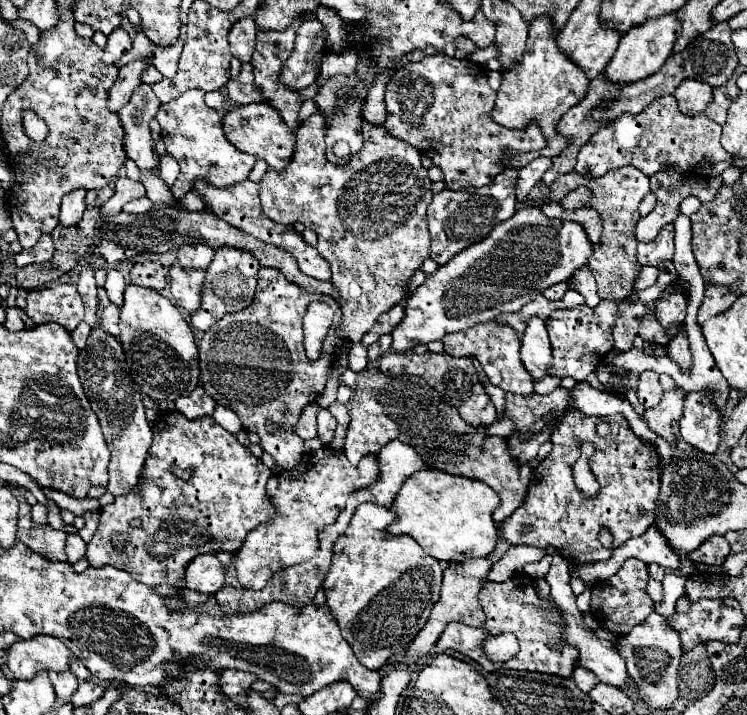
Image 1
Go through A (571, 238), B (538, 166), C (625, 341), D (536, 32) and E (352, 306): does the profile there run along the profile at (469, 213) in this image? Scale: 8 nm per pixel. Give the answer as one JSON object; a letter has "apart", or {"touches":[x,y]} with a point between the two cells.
{"A":{"touches":[481,240]},"B":{"touches":[515,186]},"C":"apart","D":{"touches":[511,168]},"E":{"touches":[427,225]}}

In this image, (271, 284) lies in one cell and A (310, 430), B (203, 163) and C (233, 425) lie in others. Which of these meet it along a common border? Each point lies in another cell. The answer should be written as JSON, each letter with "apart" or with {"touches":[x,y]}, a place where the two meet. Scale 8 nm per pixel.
{"A":{"touches":[302,411]},"B":"apart","C":{"touches":[234,412]}}

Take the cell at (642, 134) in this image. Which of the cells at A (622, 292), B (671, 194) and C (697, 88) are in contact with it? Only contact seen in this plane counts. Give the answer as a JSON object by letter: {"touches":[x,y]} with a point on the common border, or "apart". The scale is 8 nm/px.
{"A":{"touches":[612,169]},"B":{"touches":[675,167]},"C":{"touches":[680,110]}}

